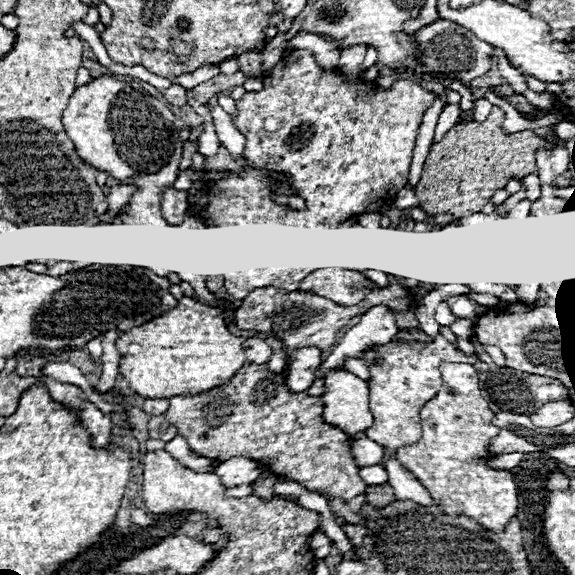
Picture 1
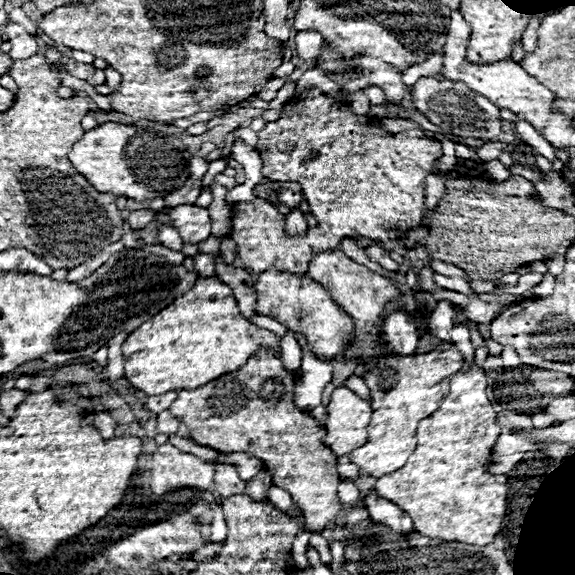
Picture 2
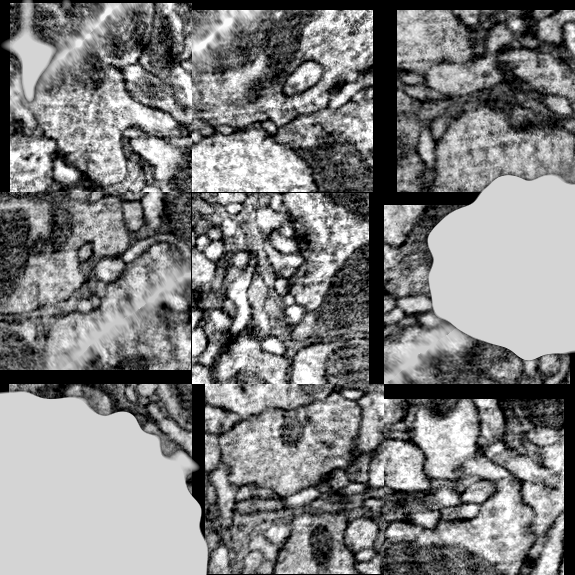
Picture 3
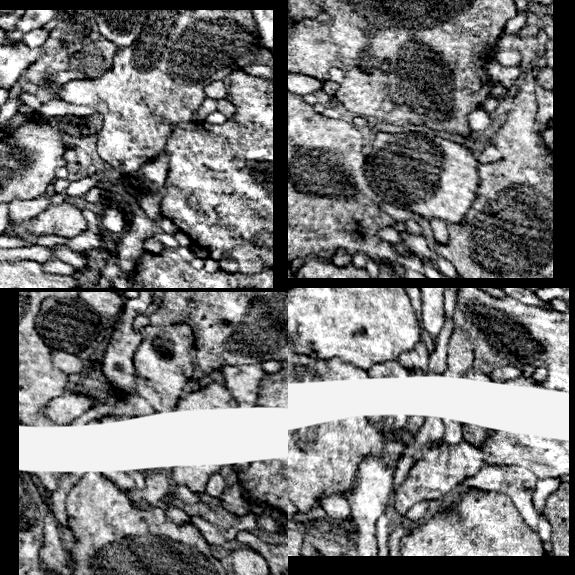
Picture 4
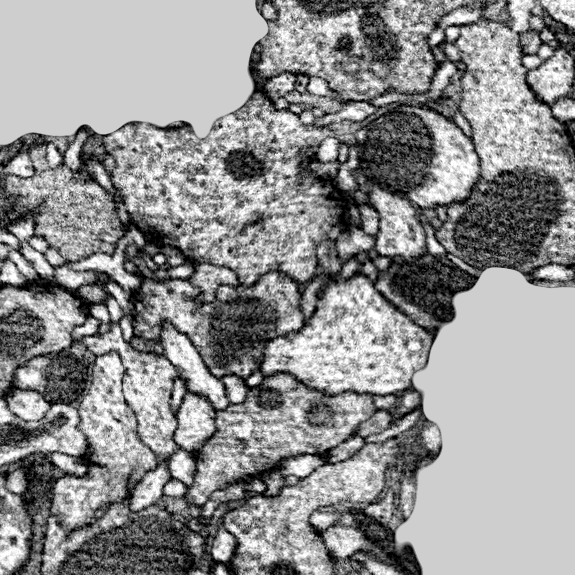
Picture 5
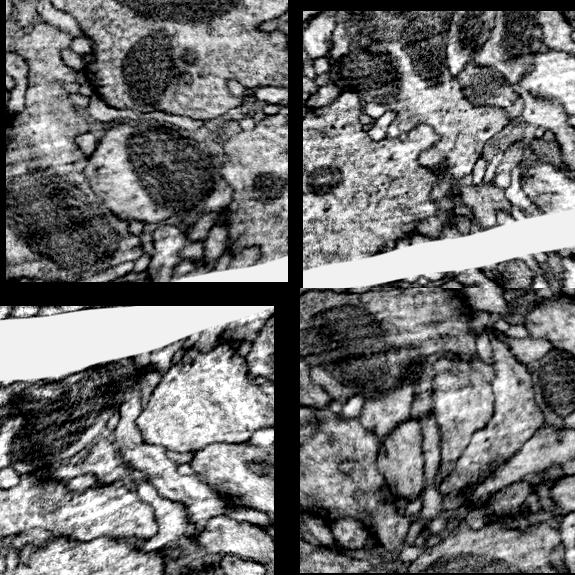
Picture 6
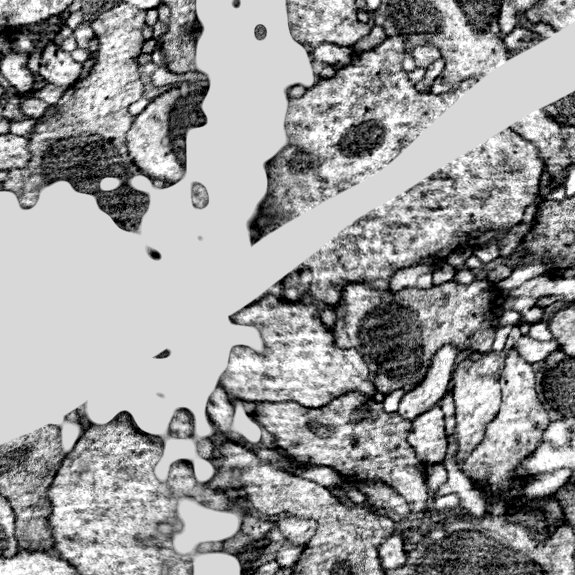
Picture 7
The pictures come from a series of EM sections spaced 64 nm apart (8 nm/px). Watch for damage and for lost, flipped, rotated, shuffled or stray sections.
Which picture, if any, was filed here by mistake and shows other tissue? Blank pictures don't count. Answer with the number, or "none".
none

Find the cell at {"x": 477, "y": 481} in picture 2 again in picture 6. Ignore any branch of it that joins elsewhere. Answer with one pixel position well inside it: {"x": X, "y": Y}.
{"x": 514, "y": 422}

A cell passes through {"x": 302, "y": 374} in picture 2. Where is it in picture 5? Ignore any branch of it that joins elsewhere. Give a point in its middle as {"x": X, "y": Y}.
{"x": 235, "y": 388}

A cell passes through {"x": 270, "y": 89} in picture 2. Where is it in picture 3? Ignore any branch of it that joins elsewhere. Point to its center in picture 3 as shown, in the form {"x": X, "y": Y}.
{"x": 107, "y": 270}

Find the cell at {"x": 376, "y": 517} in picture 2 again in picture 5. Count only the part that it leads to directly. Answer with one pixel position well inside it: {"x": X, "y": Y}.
{"x": 148, "y": 493}

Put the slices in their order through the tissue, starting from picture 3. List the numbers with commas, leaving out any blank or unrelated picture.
3, 4, 6, 7, 5, 1, 2

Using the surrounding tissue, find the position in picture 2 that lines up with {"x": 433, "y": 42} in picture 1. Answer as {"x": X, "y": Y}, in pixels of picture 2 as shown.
{"x": 443, "y": 99}

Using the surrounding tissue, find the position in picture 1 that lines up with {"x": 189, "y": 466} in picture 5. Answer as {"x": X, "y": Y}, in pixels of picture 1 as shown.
{"x": 356, "y": 454}

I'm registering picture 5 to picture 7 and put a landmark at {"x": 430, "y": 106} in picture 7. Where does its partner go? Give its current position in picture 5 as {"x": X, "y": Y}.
{"x": 184, "y": 142}

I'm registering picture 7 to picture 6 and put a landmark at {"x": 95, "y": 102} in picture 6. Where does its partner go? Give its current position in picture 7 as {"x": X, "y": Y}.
{"x": 156, "y": 69}

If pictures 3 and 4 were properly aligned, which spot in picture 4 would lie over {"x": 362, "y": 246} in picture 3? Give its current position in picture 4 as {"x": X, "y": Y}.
{"x": 436, "y": 51}

